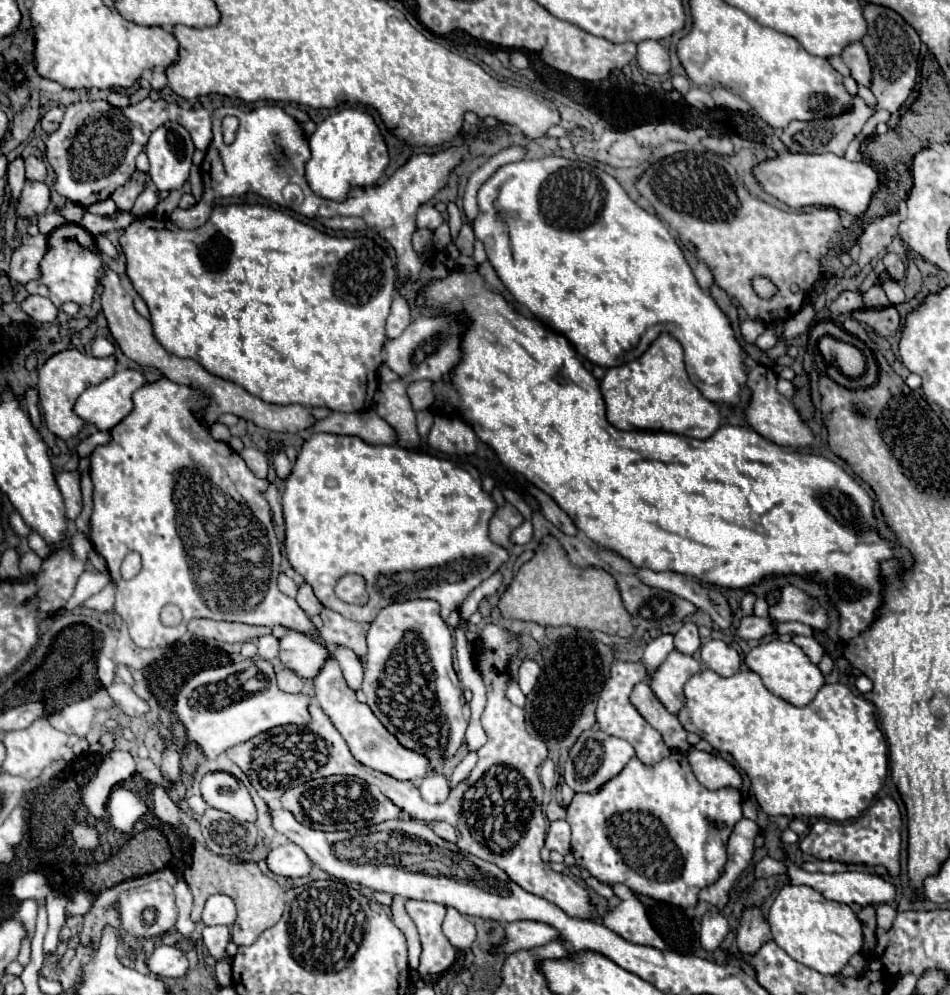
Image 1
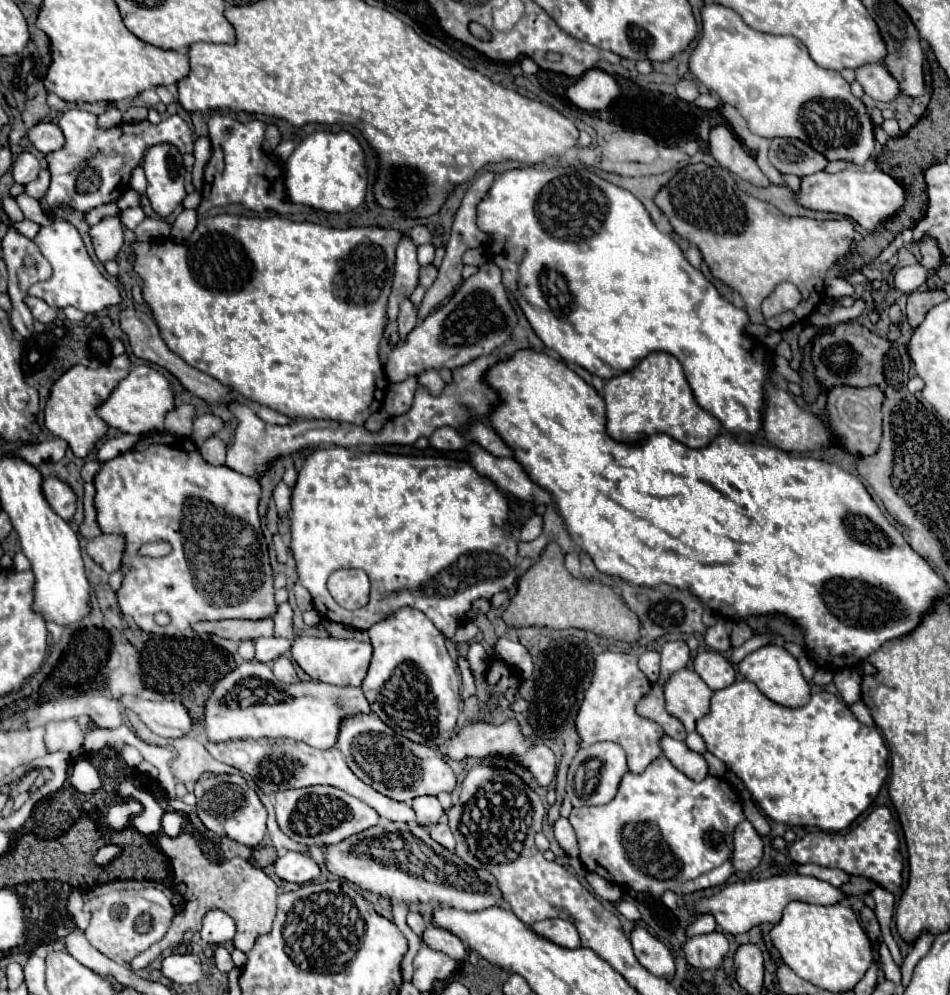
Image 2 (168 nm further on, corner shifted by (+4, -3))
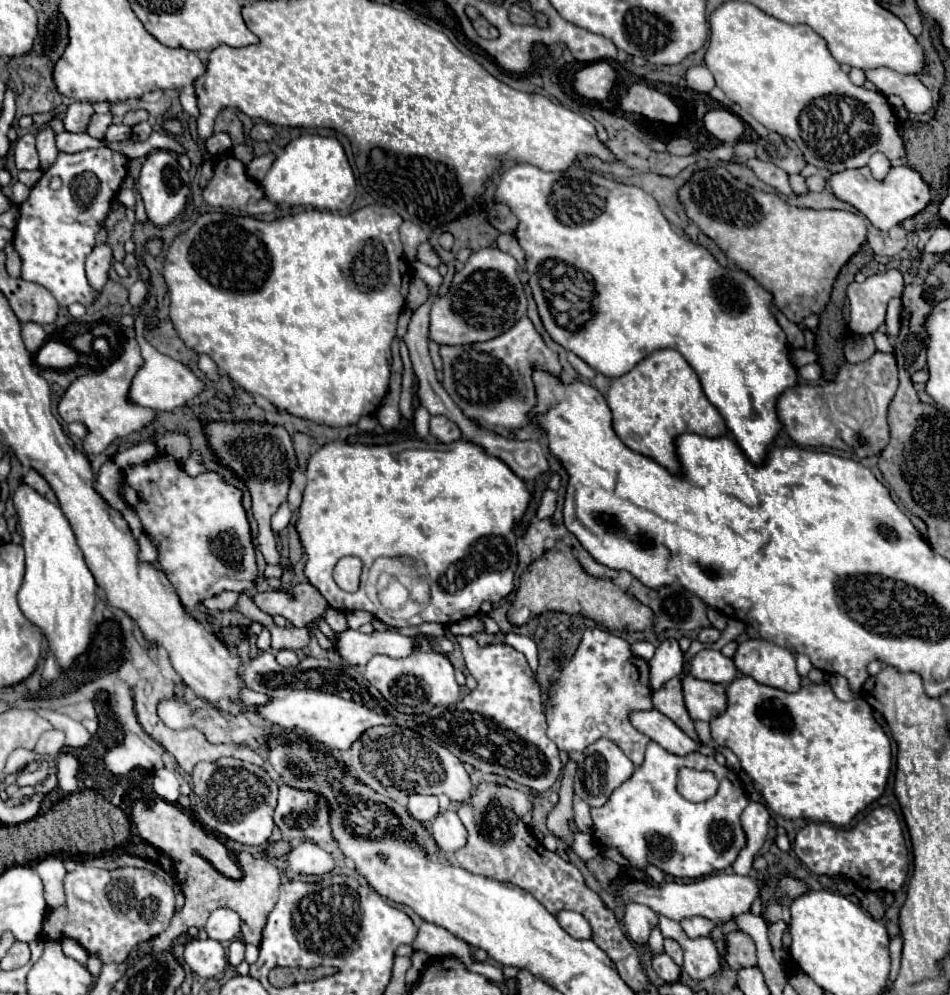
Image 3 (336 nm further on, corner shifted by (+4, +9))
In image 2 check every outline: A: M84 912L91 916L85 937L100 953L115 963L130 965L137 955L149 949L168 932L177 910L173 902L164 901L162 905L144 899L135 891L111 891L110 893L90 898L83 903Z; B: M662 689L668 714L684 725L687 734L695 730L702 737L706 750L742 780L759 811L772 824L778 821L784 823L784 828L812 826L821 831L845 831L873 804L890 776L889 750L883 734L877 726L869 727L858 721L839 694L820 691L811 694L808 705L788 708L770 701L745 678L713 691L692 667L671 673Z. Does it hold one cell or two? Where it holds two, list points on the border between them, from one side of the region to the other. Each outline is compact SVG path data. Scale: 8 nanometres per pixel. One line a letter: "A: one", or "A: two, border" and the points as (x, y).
A: one
B: two, border (713, 691), (709, 699), (708, 711), (695, 722), (695, 729)

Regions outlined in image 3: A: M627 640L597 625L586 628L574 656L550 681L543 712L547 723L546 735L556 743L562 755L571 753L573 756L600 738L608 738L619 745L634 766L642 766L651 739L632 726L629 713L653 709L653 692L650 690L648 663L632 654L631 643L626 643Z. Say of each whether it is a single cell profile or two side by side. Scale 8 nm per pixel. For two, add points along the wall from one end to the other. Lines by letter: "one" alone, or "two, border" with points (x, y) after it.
A: one

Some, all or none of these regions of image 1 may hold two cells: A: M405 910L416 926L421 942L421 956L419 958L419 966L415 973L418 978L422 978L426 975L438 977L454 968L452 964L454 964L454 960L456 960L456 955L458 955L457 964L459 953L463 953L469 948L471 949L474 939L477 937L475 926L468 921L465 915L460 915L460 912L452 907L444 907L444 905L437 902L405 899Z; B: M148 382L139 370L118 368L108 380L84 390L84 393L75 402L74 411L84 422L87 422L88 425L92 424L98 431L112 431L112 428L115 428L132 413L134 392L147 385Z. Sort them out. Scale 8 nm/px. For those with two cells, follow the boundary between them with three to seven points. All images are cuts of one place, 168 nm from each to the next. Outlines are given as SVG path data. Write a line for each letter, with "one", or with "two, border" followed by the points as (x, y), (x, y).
A: two, border (447, 907), (440, 927), (443, 935), (458, 953)
B: one

